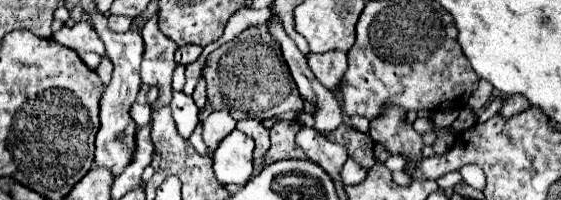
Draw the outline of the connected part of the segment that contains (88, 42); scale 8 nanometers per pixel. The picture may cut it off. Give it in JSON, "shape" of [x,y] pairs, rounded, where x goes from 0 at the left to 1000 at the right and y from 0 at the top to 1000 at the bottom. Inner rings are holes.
{"shape":[[[143,105],[132,135],[111,135],[107,155],[100,155],[93,175],[107,225],[118,225],[125,245],[132,245],[135,265],[175,265],[178,285],[189,285],[189,245],[182,195],[175,185],[175,165],[164,145],[164,125],[157,105]]]}

